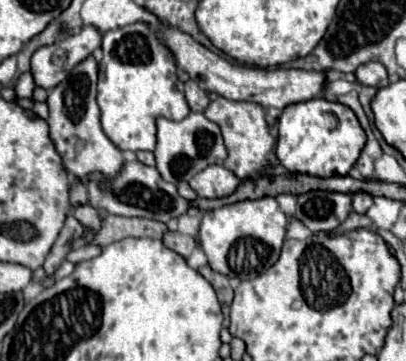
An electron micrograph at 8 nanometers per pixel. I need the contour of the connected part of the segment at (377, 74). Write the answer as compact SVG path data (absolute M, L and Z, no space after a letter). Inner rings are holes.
M378 61L364 63L356 69L356 77L362 85L372 85L372 87L384 87L388 85L388 73L386 67Z

